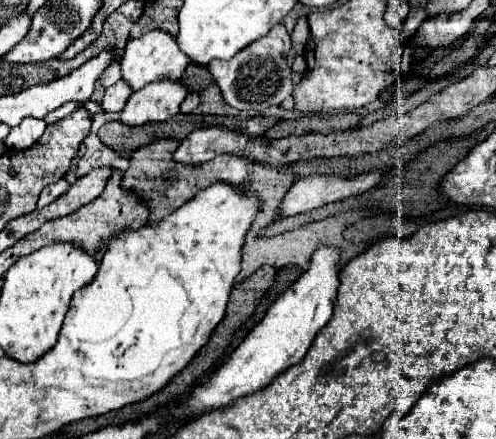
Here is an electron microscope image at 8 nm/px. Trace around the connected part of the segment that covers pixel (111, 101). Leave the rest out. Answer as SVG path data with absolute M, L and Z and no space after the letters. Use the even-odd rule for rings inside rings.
M117 81L113 87L109 87L103 95L103 101L101 101L101 107L105 113L115 113L115 111L121 111L129 99L131 91L129 87L123 83L123 81Z

